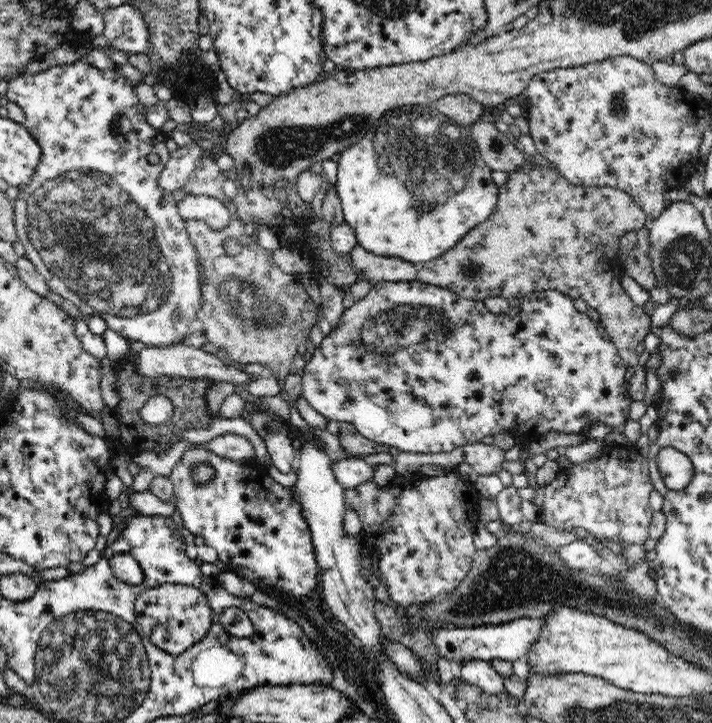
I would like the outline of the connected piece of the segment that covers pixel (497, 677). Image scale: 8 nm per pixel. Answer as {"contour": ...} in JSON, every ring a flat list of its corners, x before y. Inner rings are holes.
{"contour":[[478,659,462,662,460,666,461,678,468,684,477,686,485,694,503,694,506,696,504,677,494,670,491,663]]}

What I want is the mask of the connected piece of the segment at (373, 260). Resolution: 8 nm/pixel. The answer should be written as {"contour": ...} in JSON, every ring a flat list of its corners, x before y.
{"contour":[[357,246,350,252,352,267,364,273,362,280,368,280,372,285,382,281,402,282,414,281,420,268,402,258,392,256,377,256,368,250]]}

